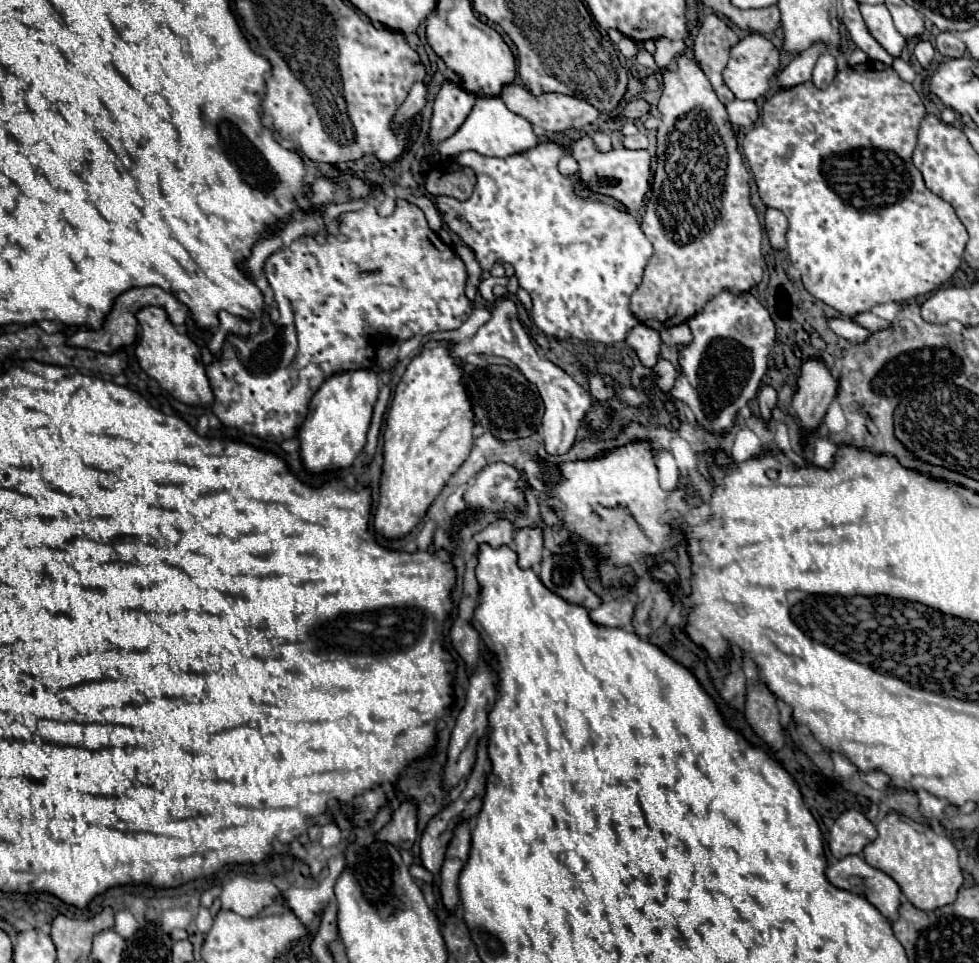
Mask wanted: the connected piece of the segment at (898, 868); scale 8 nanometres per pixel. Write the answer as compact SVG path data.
M899 813L885 815L875 827L879 837L863 849L863 857L871 867L893 877L899 883L903 895L913 901L917 909L929 911L955 901L963 883L963 875L959 867L959 853L949 837L939 835L929 825L917 823Z

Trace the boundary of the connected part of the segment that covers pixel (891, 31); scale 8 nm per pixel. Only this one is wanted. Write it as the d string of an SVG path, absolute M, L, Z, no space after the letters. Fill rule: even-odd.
M861 5L861 15L867 23L869 33L877 39L877 43L891 55L899 57L905 47L905 37L895 29L893 19L885 5Z

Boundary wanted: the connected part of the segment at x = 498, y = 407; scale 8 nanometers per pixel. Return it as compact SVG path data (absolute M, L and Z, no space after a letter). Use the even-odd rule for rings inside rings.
M463 363L463 385L469 393L469 401L475 413L475 425L481 425L485 431L493 433L497 441L513 441L533 435L541 427L543 419L543 401L537 397L537 387L519 369L509 365L485 365L477 367L473 363Z

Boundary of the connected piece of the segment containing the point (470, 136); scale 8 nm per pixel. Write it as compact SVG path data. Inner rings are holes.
M479 97L475 101L473 111L465 119L465 123L457 129L457 133L445 139L443 143L439 143L439 153L441 153L441 159L453 159L463 151L473 149L487 157L509 157L513 153L527 151L535 145L537 145L537 137L527 119L509 111L501 101L501 97Z

